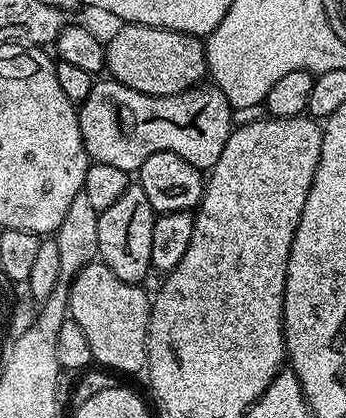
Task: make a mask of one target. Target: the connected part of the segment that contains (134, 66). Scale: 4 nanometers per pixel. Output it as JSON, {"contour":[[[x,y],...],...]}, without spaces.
{"contour":[[[124,23],[119,28],[112,38],[107,38],[104,50],[106,73],[111,80],[155,97],[178,95],[205,80],[208,64],[201,38],[149,25]]]}

